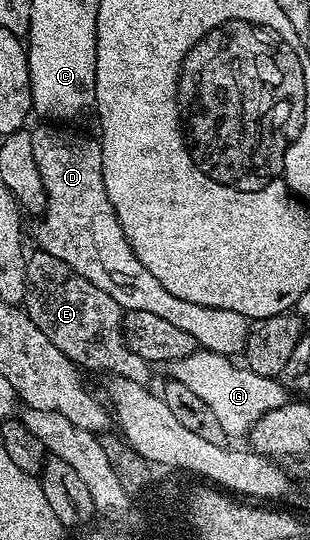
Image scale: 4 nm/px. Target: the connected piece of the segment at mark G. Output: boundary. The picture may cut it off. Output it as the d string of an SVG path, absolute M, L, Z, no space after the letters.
M198 350L187 354L187 358L173 360L167 366L167 372L173 380L178 380L197 400L202 400L213 411L217 419L216 427L226 437L244 437L267 414L267 410L275 410L287 402L285 388L280 379L271 376L256 376L250 368L233 365L228 356L220 356L214 352Z

